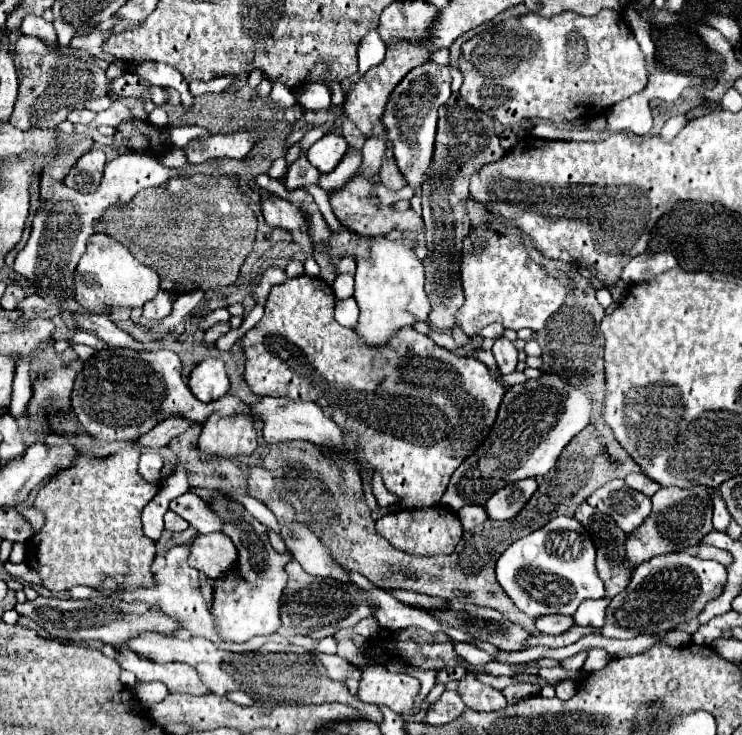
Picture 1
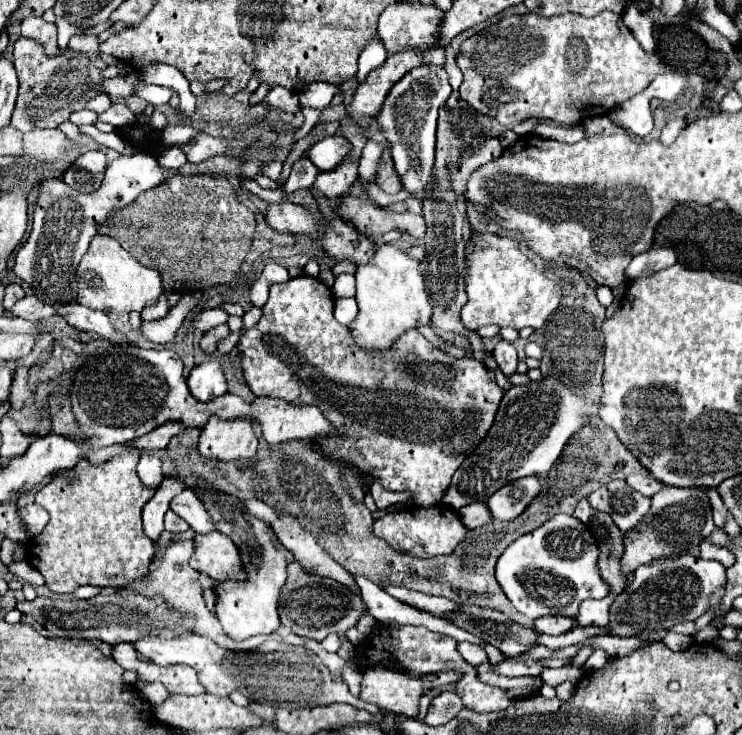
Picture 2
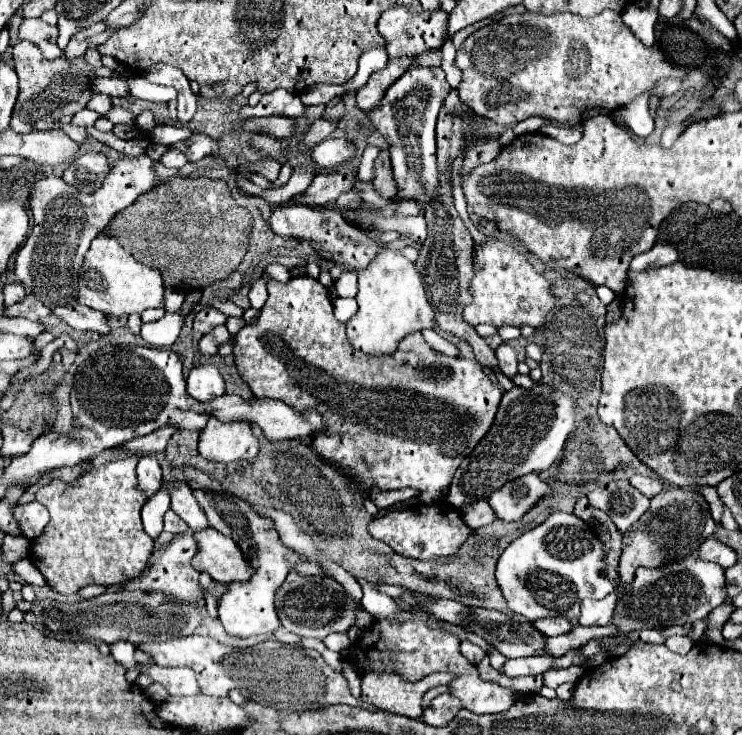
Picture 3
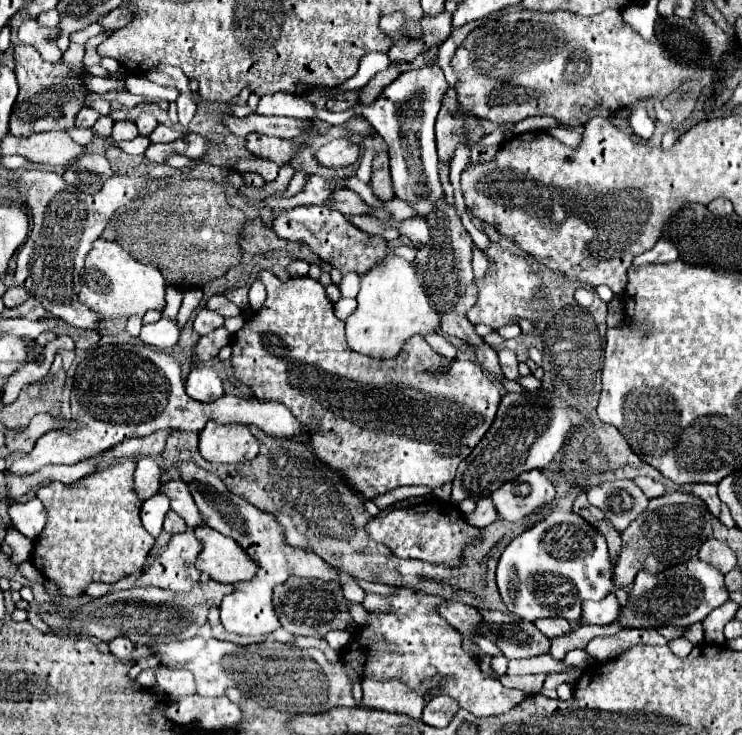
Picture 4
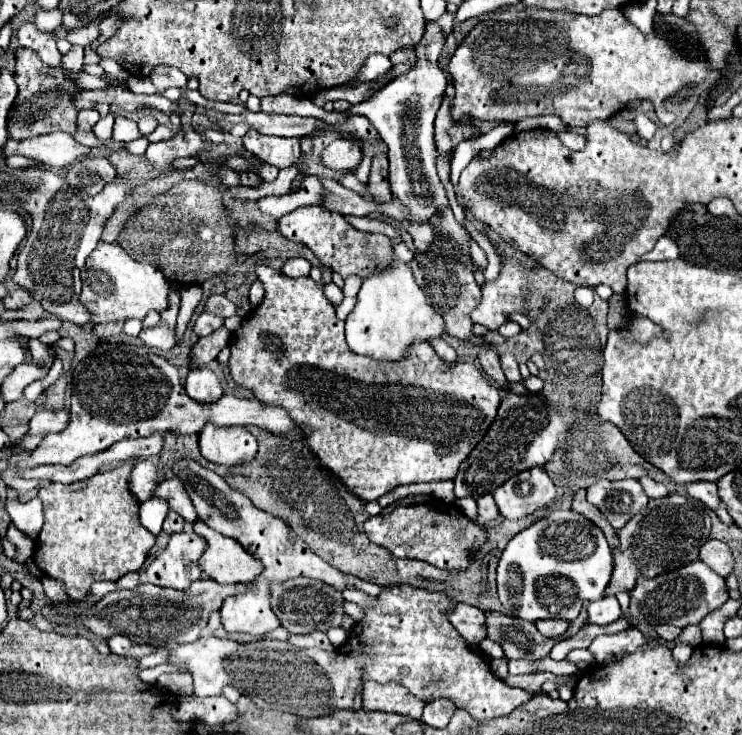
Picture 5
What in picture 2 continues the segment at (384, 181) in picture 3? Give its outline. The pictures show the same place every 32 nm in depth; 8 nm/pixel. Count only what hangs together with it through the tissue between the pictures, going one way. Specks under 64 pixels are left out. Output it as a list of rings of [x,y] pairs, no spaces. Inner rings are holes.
[[[390,148],[384,150],[384,154],[380,158],[380,166],[378,166],[378,174],[376,176],[378,176],[376,184],[380,184],[388,194],[396,194],[398,190],[402,190],[402,182],[400,182],[400,176],[396,174],[396,170],[394,170]]]

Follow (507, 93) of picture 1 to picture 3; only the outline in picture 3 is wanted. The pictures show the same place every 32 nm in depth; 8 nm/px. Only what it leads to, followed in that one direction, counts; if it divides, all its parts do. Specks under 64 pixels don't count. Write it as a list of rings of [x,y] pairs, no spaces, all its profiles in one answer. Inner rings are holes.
[[[604,10],[592,18],[578,14],[510,14],[468,36],[455,57],[455,66],[462,73],[458,86],[460,100],[476,114],[486,116],[502,126],[514,126],[530,116],[550,118],[564,126],[576,126],[598,114],[612,114],[616,108],[628,104],[638,94],[654,86],[658,78],[686,76],[684,70],[664,60],[658,48],[644,48],[644,44],[624,26],[622,16]]]

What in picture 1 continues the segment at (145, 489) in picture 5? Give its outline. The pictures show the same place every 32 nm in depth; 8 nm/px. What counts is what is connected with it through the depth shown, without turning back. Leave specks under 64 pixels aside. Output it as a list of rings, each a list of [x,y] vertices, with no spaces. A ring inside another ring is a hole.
[[[146,450],[146,452],[142,454],[142,458],[140,458],[138,472],[140,472],[142,478],[148,480],[148,482],[160,482],[160,480],[162,480],[162,478],[160,478],[162,464],[164,464],[164,460],[162,460],[162,456],[160,456],[158,452]]]

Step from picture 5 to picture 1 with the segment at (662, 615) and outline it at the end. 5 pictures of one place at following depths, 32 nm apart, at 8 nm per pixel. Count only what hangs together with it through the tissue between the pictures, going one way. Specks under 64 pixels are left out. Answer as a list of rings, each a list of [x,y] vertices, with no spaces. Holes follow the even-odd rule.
[[[670,552],[654,556],[634,568],[630,584],[612,598],[606,608],[606,624],[600,636],[636,638],[644,632],[666,634],[678,624],[700,614],[704,604],[722,594],[726,584],[726,566],[714,560],[702,560],[688,552]]]

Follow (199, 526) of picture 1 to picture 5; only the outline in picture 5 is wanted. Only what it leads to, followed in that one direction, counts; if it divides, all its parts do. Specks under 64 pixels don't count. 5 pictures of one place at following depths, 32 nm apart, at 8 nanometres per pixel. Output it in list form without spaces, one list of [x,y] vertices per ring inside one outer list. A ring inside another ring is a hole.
[[[176,478],[176,480],[164,480],[156,486],[154,490],[154,496],[160,496],[164,500],[168,500],[170,508],[174,512],[178,512],[188,524],[194,524],[198,520],[198,514],[196,514],[196,508],[184,488],[184,484]]]

